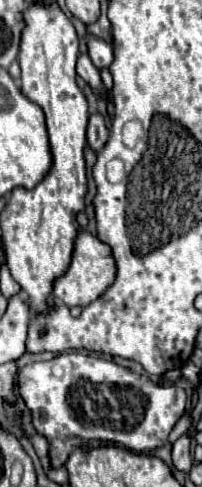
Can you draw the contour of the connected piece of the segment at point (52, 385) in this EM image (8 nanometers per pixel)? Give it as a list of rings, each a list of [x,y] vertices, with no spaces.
[[[65,353],[51,361],[25,365],[19,373],[21,397],[31,411],[31,421],[41,435],[51,443],[51,463],[59,467],[67,461],[71,449],[87,445],[89,441],[103,441],[123,445],[135,453],[147,453],[167,443],[171,429],[185,413],[185,391],[177,385],[155,385],[147,375],[135,375],[133,371],[105,359]]]

